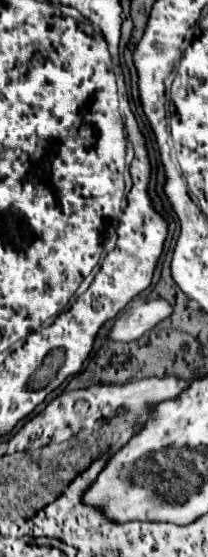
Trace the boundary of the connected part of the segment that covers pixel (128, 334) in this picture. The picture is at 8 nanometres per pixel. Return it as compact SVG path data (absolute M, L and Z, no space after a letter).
M164 299L136 303L116 319L116 323L108 331L108 337L112 341L140 339L148 329L152 329L162 319L166 319L170 313L172 313L172 307Z

